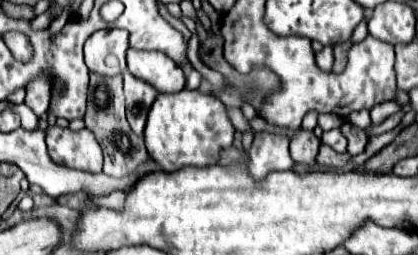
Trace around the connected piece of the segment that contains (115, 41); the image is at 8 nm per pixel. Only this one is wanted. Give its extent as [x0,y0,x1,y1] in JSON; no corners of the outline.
[84,29,128,75]

